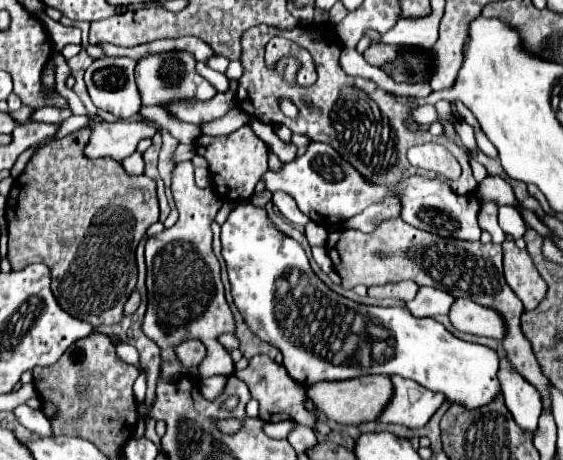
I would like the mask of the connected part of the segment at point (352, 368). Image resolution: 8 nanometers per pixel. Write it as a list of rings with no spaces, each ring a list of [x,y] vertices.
[[[239,203],[233,207],[225,225],[221,227],[221,243],[221,255],[229,271],[233,303],[243,315],[245,325],[261,341],[267,341],[281,351],[289,377],[305,391],[319,381],[343,381],[381,373],[409,377],[423,387],[445,393],[447,399],[461,403],[467,409],[483,407],[501,393],[497,381],[499,355],[493,349],[461,341],[435,319],[413,317],[407,307],[361,305],[343,295],[337,295],[313,273],[303,247],[277,229],[265,207],[255,207],[253,203]]]

